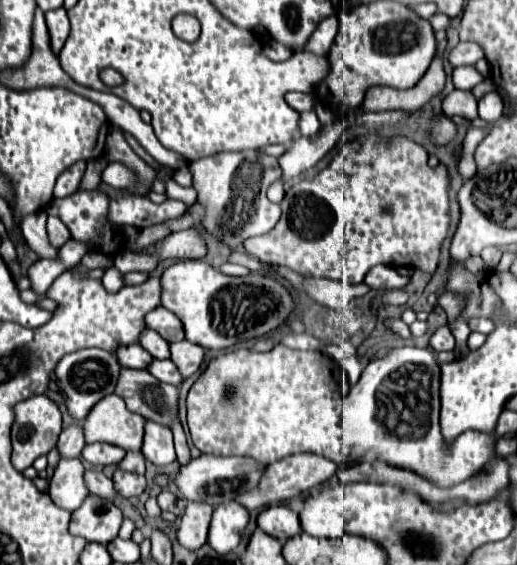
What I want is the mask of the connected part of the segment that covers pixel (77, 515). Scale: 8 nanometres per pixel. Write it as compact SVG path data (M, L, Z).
M88 495L84 503L72 513L68 531L72 535L84 537L86 541L110 543L122 525L122 511L108 499L98 495Z

